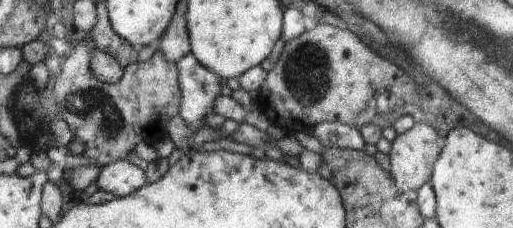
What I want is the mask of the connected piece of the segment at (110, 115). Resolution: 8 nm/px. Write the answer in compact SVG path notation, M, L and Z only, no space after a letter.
M76 34L77 45L70 53L62 58L59 75L56 77L54 98L60 117L65 120L73 134L73 139L84 145L81 157L85 157L90 165L103 167L115 160L127 160L138 164L137 155L133 153L139 143L152 144L168 136L167 120L175 117L181 109L181 91L178 81L176 63L169 63L165 55L158 50L148 61L130 63L123 70L119 83L103 83L94 76L90 66L91 51L95 48L88 36Z

